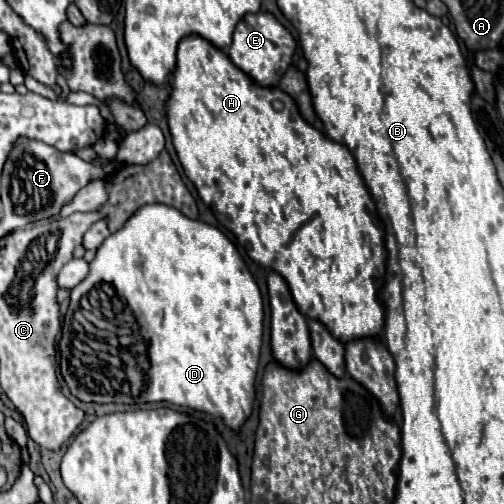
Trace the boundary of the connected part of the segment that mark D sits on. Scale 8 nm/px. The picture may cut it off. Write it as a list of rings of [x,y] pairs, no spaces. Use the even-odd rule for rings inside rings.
[[[147,204],[139,208],[127,222],[125,226],[111,234],[101,248],[97,250],[95,260],[91,262],[89,276],[77,284],[71,292],[71,304],[63,320],[63,338],[59,342],[61,350],[61,374],[71,390],[73,396],[77,396],[83,402],[97,402],[97,404],[107,404],[107,402],[117,402],[117,404],[151,404],[151,402],[171,402],[175,406],[185,406],[193,408],[199,412],[213,414],[221,418],[231,430],[239,430],[245,420],[253,412],[253,402],[255,402],[255,376],[257,376],[257,366],[259,366],[259,350],[261,350],[261,330],[263,330],[263,300],[259,286],[255,284],[251,272],[245,268],[245,262],[233,242],[217,228],[199,222],[199,220],[189,220],[183,216],[179,210],[165,206],[165,204]],[[119,352],[125,352],[125,364],[115,360],[113,356]]]

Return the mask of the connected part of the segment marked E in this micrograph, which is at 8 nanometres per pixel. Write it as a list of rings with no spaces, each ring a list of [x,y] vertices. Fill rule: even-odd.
[[[271,12],[245,14],[235,28],[233,42],[227,50],[233,64],[243,72],[247,72],[261,86],[277,86],[283,72],[291,64],[293,52],[295,52],[295,40],[291,32]]]

